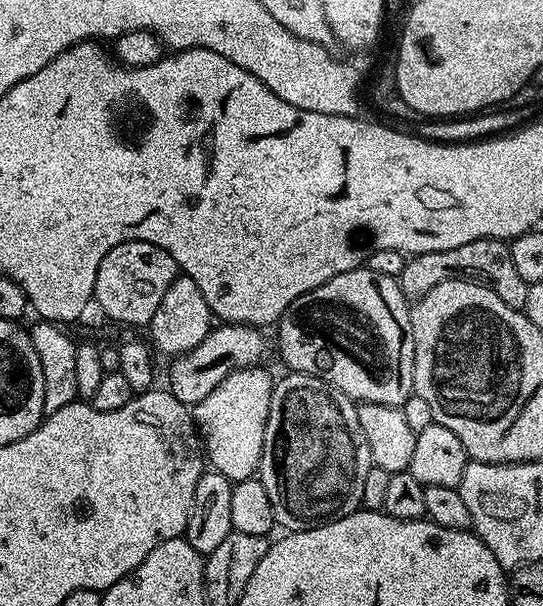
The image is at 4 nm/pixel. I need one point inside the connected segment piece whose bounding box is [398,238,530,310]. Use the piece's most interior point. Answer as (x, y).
(486, 261)

